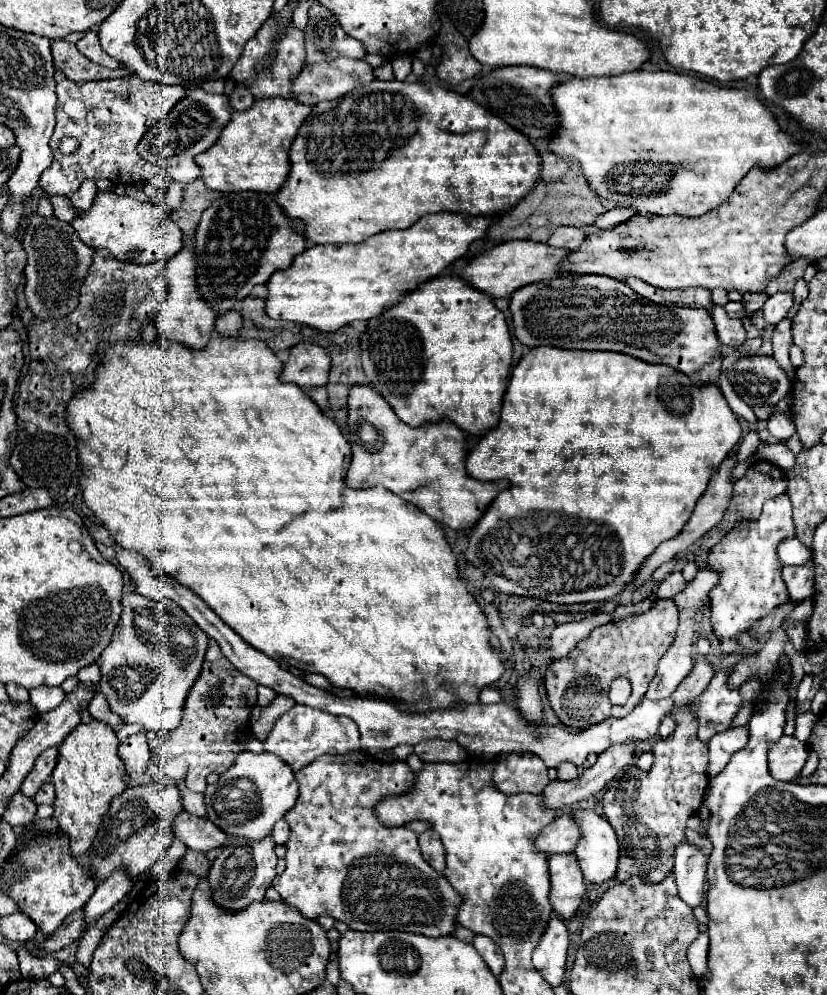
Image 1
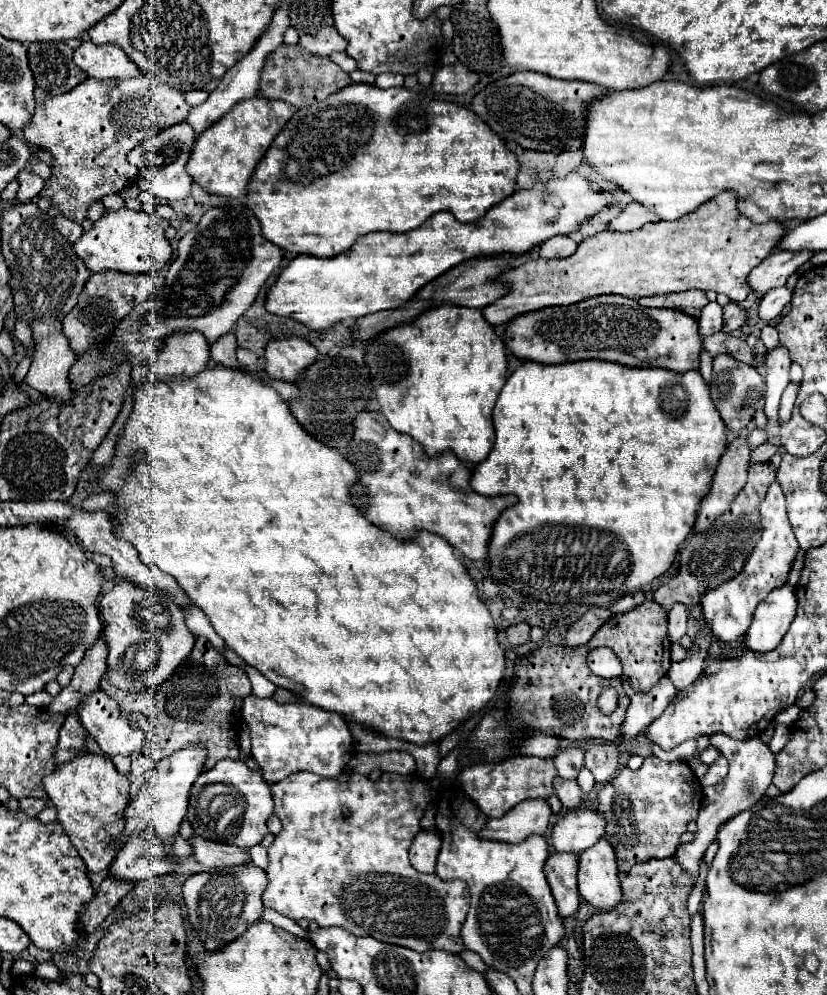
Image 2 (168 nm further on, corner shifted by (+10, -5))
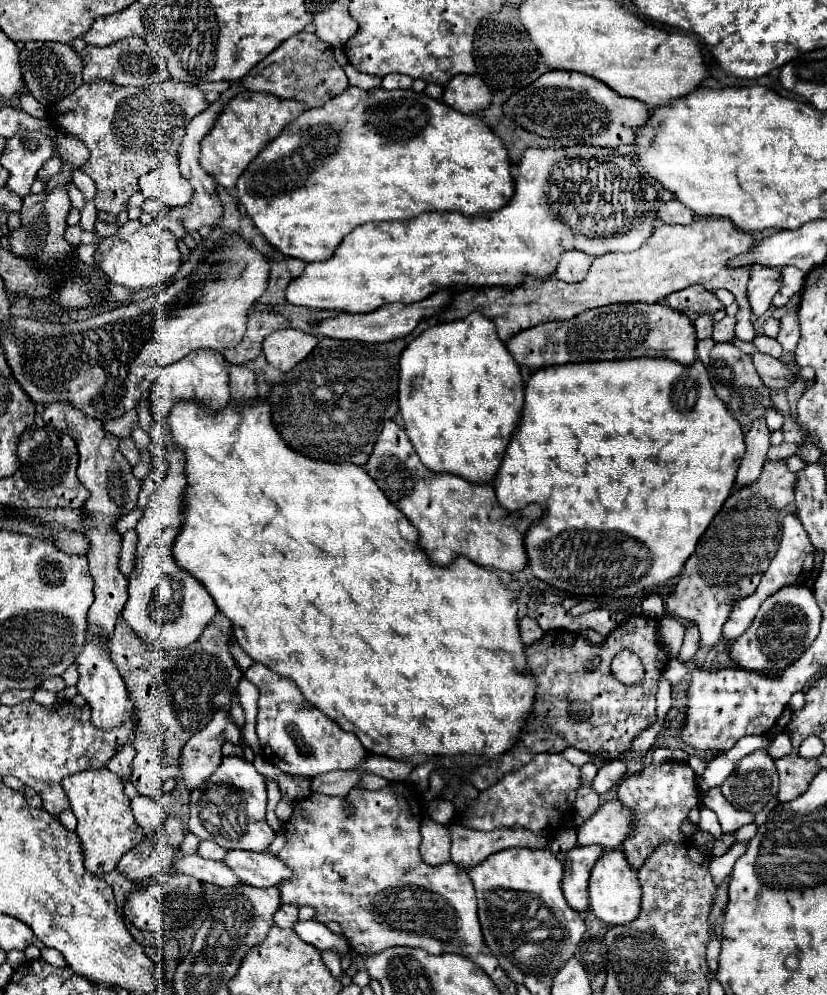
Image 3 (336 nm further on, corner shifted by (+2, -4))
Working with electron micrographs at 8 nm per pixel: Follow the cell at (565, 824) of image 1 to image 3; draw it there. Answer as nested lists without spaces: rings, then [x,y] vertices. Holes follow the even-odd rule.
[[[607,801],[577,831],[579,845],[603,845],[607,851],[619,849],[633,835],[635,815],[621,801]]]

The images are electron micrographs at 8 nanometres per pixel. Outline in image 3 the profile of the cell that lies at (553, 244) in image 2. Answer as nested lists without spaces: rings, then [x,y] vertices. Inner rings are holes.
[[[567,251],[567,253],[563,253],[563,257],[557,265],[555,277],[565,281],[565,283],[579,283],[585,279],[585,275],[591,267],[591,261],[593,261],[593,257],[587,253]]]

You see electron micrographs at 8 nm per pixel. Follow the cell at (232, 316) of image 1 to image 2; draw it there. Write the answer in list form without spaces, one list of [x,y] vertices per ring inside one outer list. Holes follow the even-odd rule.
[[[229,332],[229,334],[223,334],[217,342],[213,342],[211,346],[211,360],[215,364],[225,364],[225,366],[239,366],[237,358],[235,358],[235,352],[237,352],[237,340],[235,340],[235,334]]]

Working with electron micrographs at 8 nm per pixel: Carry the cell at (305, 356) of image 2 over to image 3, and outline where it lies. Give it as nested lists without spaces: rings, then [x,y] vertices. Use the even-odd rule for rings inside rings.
[[[281,329],[265,337],[263,353],[269,365],[285,373],[303,361],[303,357],[307,357],[315,345],[317,337],[311,333],[305,333],[301,329]]]

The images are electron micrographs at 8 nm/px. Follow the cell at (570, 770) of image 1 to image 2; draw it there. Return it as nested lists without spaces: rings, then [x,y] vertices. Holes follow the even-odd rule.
[[[557,776],[553,780],[553,790],[565,808],[571,810],[581,804],[581,788],[579,788],[577,780],[565,780],[565,778]]]

